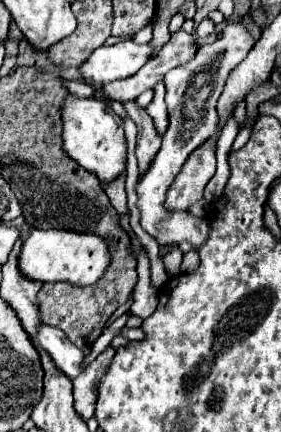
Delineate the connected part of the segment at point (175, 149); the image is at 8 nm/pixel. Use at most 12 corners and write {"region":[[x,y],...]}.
{"region":[[242,21],[166,73],[170,127],[136,183],[142,229],[200,249],[208,221],[164,207],[254,37]]}

